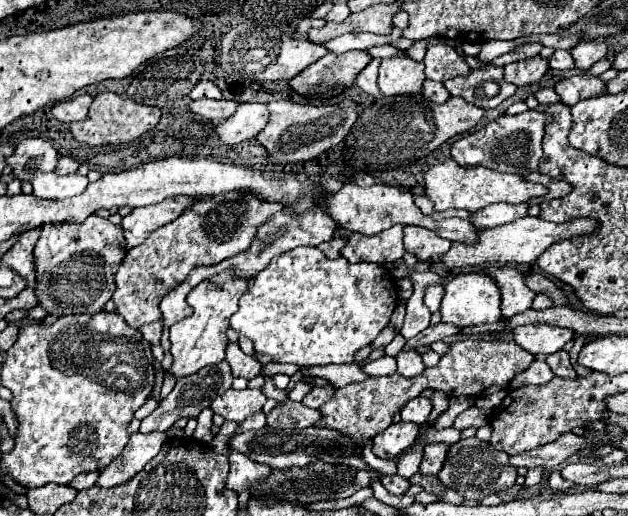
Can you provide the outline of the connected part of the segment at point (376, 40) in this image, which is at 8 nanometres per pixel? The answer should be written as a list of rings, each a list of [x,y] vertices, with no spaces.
[[[393,27],[389,35],[371,35],[371,33],[347,33],[325,43],[331,53],[345,53],[353,49],[369,49],[375,45],[389,45],[401,39],[401,29]]]

